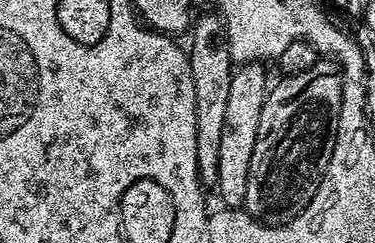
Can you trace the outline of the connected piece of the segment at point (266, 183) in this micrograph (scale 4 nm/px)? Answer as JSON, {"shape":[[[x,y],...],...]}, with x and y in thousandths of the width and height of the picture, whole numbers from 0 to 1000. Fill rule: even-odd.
{"shape":[[[843,300],[771,317],[768,354],[728,350],[704,412],[648,860],[717,930],[792,897],[816,860],[891,626],[912,444],[912,321],[904,300]]]}

